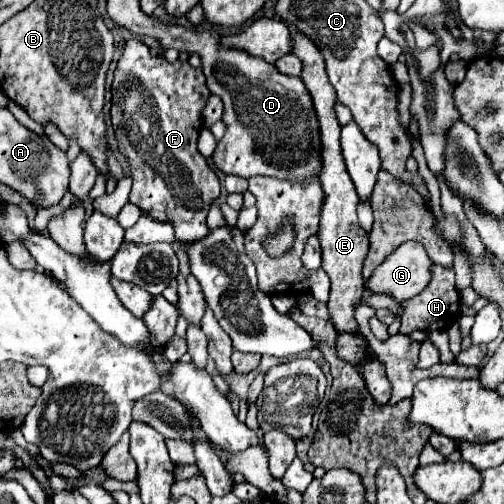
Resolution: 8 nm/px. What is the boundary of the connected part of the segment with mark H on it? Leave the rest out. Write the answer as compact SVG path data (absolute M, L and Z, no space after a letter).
M431 265L431 281L429 285L413 299L403 301L403 317L401 317L401 331L407 335L415 329L431 333L431 331L447 331L459 319L459 291L455 287L455 273L449 269L441 269L441 265Z

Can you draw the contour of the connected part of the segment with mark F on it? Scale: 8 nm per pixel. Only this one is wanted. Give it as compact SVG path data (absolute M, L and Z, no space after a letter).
M133 37L127 41L121 59L117 61L115 79L113 79L113 107L111 121L115 131L123 129L123 143L119 143L121 153L129 159L133 191L131 203L151 213L153 219L173 223L175 239L181 243L195 243L209 235L205 223L211 203L219 197L221 183L213 169L207 165L205 157L197 151L197 137L201 133L201 111L209 99L209 89L205 85L205 75L201 69L191 67L187 61L165 61L163 55L151 55L149 47Z

